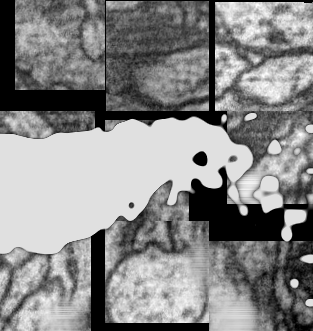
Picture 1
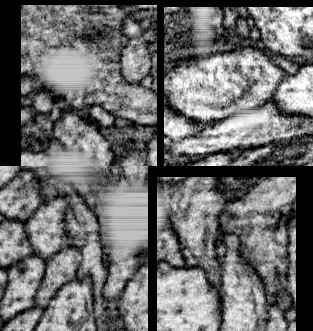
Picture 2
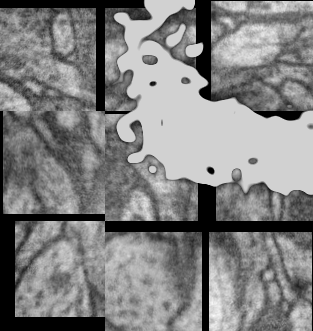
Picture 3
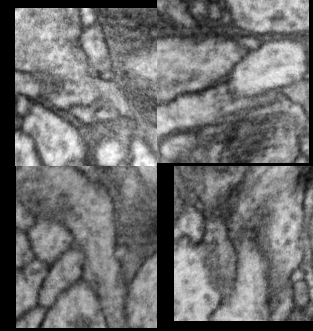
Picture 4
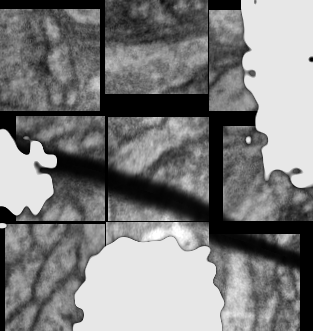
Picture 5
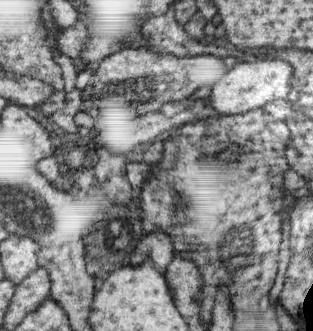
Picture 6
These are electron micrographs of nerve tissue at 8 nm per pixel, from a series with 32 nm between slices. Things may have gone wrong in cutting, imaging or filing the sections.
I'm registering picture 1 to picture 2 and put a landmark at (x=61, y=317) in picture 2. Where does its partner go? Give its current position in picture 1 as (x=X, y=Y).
(x=25, y=329)

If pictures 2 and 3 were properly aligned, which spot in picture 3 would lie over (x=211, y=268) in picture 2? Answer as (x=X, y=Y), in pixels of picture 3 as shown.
(x=183, y=239)

